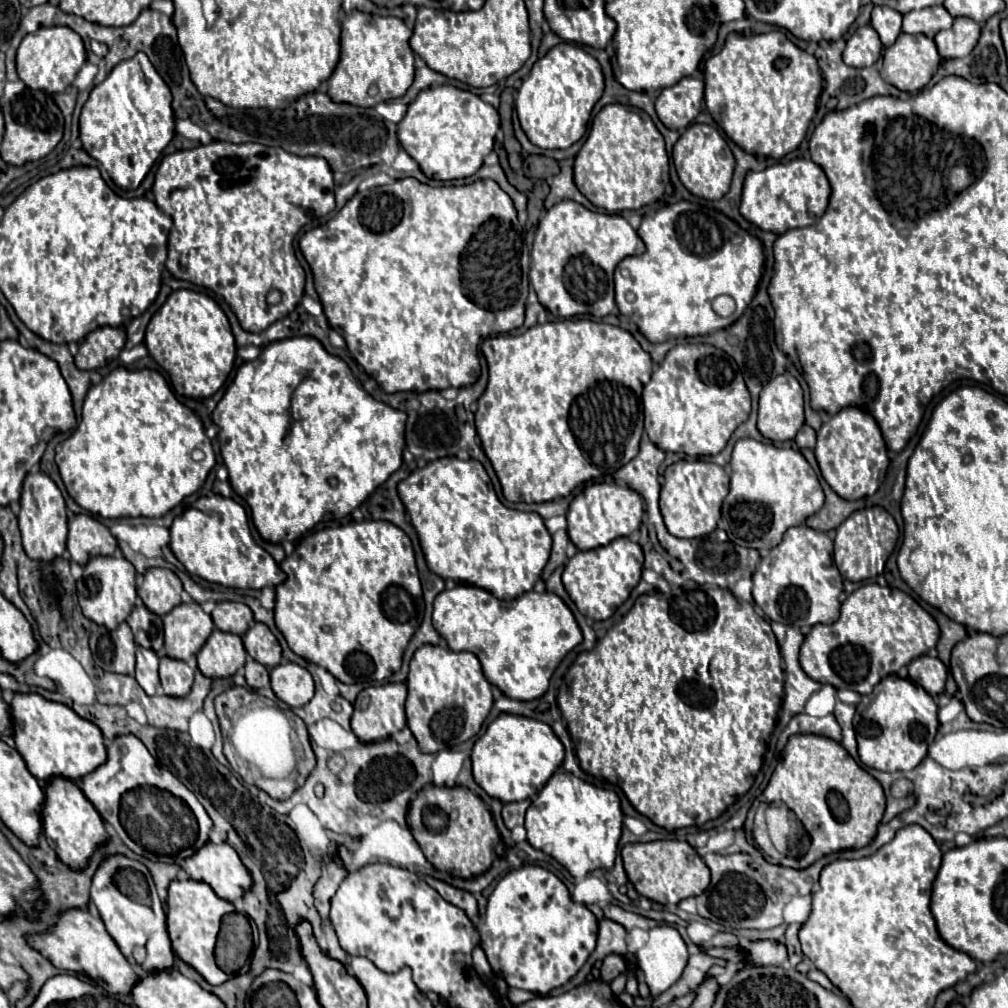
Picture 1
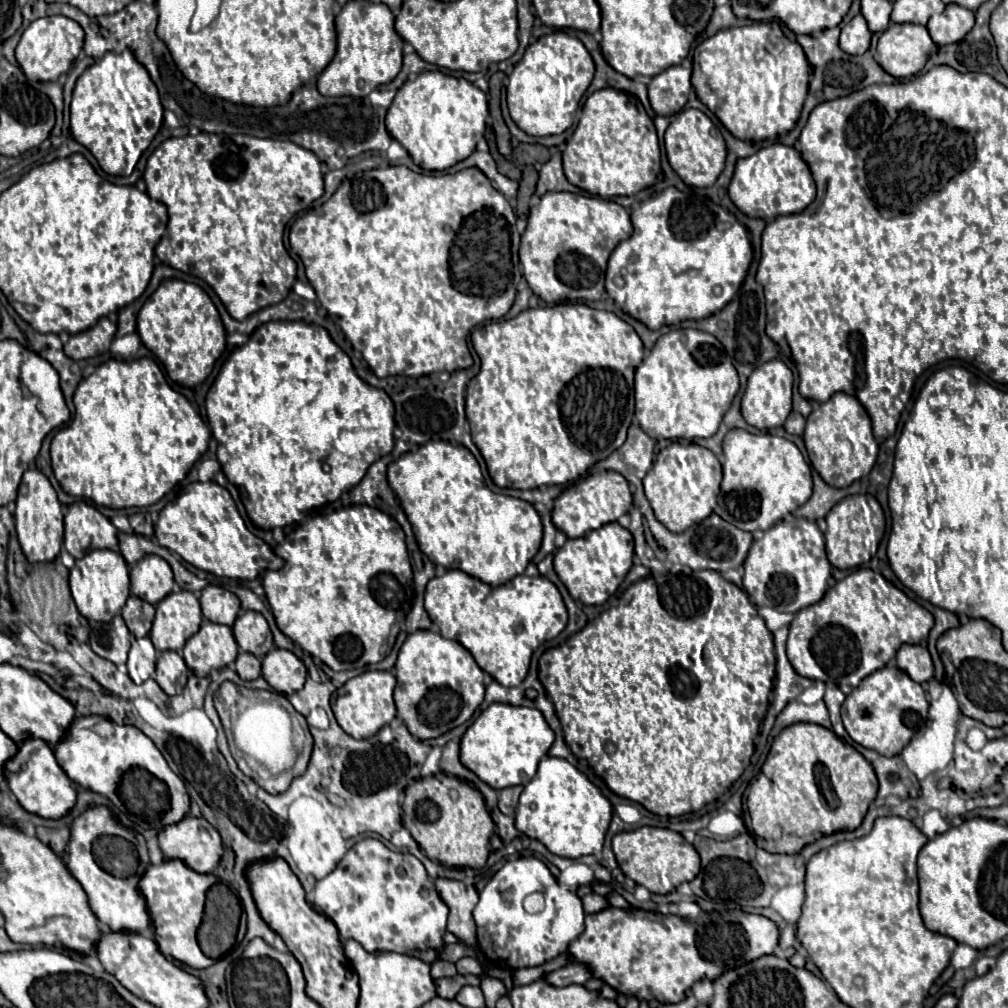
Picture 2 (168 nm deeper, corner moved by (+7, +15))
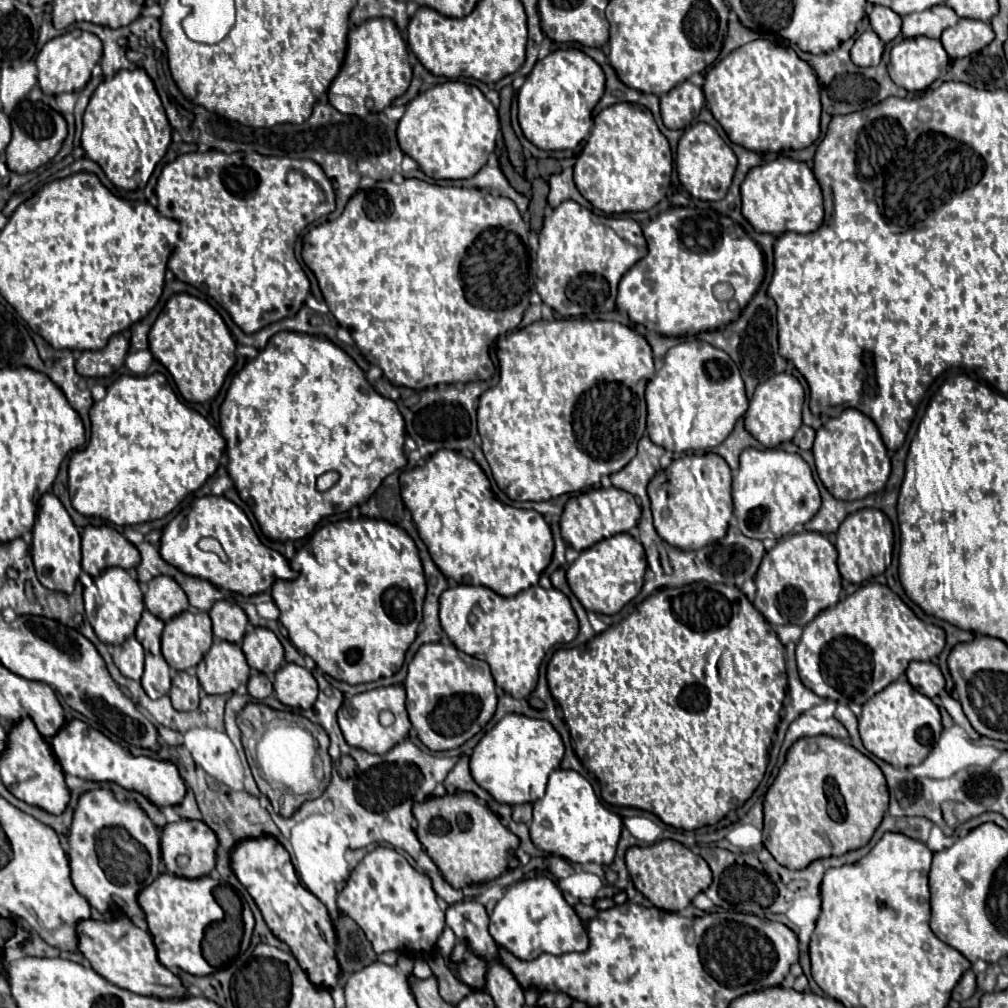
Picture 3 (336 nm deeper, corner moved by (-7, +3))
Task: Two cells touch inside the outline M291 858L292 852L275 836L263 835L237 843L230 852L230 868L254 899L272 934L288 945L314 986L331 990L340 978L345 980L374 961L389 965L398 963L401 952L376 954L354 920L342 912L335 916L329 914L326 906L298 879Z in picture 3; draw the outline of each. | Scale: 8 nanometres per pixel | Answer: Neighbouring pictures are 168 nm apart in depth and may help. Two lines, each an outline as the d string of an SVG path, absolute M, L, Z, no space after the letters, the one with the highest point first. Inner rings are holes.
M263 835L237 843L230 852L230 868L254 899L272 934L288 945L312 984L331 990L340 979L333 916L298 879L291 858L292 852L287 851L275 836Z
M342 912L333 916L332 924L336 934L336 957L340 967L340 978L345 980L351 973L359 972L374 961L395 965L401 955L399 951L388 951L376 954L363 930L354 920Z

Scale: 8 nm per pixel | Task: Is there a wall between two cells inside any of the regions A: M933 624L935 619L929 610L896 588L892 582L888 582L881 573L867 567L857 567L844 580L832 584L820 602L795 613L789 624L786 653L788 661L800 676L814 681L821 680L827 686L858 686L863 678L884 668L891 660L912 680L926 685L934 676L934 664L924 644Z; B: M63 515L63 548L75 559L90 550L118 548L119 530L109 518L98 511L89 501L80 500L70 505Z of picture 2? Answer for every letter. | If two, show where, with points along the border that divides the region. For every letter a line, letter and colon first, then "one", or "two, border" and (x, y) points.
A: two, border (923, 644), (904, 643), (895, 653), (894, 659)
B: one

